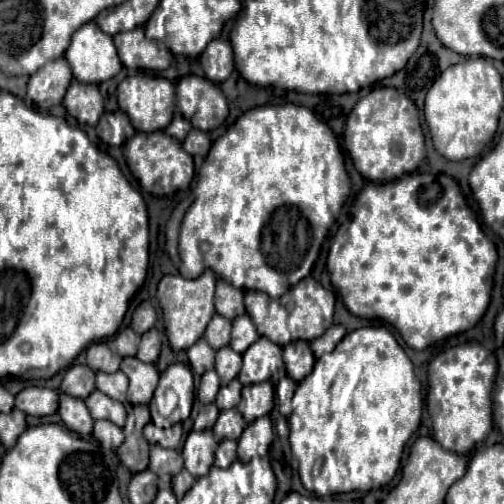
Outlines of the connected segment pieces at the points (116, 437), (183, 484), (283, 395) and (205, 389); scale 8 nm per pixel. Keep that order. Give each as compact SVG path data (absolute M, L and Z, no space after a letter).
M95 420L93 436L101 442L103 448L111 448L111 450L119 448L123 442L123 430L109 420Z
M183 468L177 476L173 476L173 480L171 480L171 490L173 490L175 496L181 500L181 498L185 496L185 492L189 490L189 486L193 486L193 482L195 482L195 478Z
M289 376L281 378L279 384L277 384L275 392L277 392L277 398L279 398L279 412L283 416L291 414L291 398L295 394L295 386L297 386L297 382L293 382Z
M215 370L205 372L201 376L201 384L199 384L199 390L197 390L197 398L203 404L211 404L211 402L215 402L217 392L219 392L219 376L217 376L217 372Z

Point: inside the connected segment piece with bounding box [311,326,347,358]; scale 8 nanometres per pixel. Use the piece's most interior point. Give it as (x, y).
(320, 346)

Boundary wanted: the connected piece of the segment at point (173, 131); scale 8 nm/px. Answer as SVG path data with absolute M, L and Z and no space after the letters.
M177 112L177 114L175 114L175 118L171 120L171 124L165 128L165 132L167 132L169 136L177 138L179 142L183 142L183 140L185 140L185 136L189 134L189 130L191 130L189 122L185 122L185 118L181 118L181 114L179 114L179 112Z

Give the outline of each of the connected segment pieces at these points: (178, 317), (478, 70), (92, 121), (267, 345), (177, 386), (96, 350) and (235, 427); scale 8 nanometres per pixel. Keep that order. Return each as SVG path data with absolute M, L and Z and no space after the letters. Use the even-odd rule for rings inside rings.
M205 270L199 278L187 280L183 276L163 276L157 286L157 298L159 306L163 310L163 322L165 332L169 338L169 344L173 350L187 350L197 342L197 338L203 336L205 326L215 314L213 306L213 294L215 294L217 278L213 270Z
M467 58L449 66L425 96L425 120L435 150L449 160L465 160L481 154L493 140L503 110L503 80L487 58Z
M73 80L63 104L69 116L73 116L79 124L95 126L99 116L103 114L103 96L99 94L97 84L83 84Z
M259 338L253 346L247 348L247 352L243 352L243 368L237 378L243 386L259 384L271 380L279 368L283 368L281 346L267 338Z
M177 362L160 375L158 386L149 403L153 424L160 428L170 428L175 422L189 418L195 398L193 374L189 366Z
M97 342L87 348L87 366L91 370L117 372L119 364L121 364L121 358L117 358L117 354L113 354L105 342Z
M231 408L231 410L223 410L215 422L215 428L213 428L213 434L215 438L221 442L225 438L229 440L237 440L243 432L243 428L247 426L247 422L243 420L241 412L237 408Z

